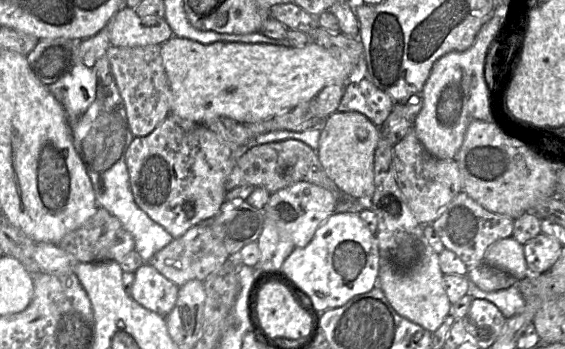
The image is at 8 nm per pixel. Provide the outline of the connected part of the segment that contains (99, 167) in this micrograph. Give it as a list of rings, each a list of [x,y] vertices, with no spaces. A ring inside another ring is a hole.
[[[106,25],[96,35],[80,42],[76,52],[76,61],[72,68],[55,83],[47,85],[47,87],[65,111],[74,148],[90,177],[98,207],[105,208],[120,221],[122,228],[134,238],[134,250],[141,256],[144,263],[148,263],[156,252],[174,239],[163,227],[152,221],[137,206],[131,192],[126,165],[126,152],[134,136],[129,128],[125,106],[107,57],[107,50],[110,46],[109,31]],[[86,58],[94,58],[94,65],[91,67],[87,66],[85,64]]]

